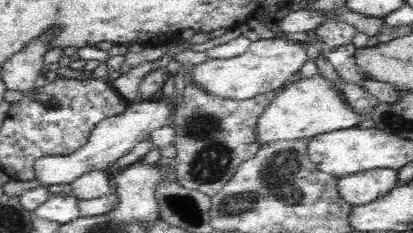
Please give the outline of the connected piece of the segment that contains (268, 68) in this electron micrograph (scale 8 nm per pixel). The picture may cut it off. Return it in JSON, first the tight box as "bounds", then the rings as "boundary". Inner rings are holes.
{"bounds":[195,39,308,99],"boundary":[[[262,39],[253,42],[248,51],[229,59],[210,59],[197,65],[195,81],[210,92],[224,97],[248,99],[280,90],[300,74],[308,61],[307,45],[290,39]]]}

